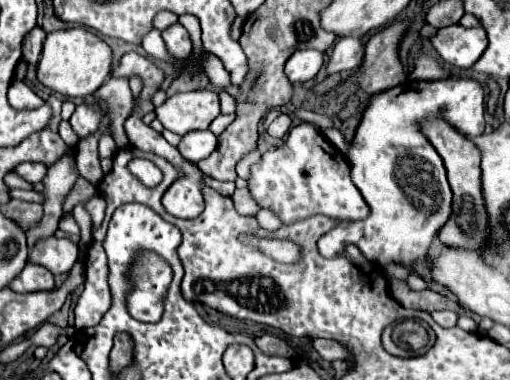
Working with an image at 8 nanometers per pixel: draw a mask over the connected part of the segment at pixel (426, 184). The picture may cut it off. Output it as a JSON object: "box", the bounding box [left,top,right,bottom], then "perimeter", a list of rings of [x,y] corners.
{"box":[321,80,485,268],"perimeter":[[[439,80],[439,82],[407,82],[395,86],[387,92],[371,96],[371,104],[363,114],[363,120],[357,128],[355,140],[349,146],[347,160],[351,164],[351,176],[367,206],[371,208],[369,216],[363,220],[341,220],[333,230],[323,234],[321,252],[331,258],[343,252],[345,244],[355,244],[363,252],[363,256],[377,264],[403,264],[407,268],[415,268],[417,264],[427,264],[427,254],[433,238],[447,224],[451,216],[451,188],[445,176],[445,166],[441,156],[433,150],[433,146],[421,136],[417,122],[425,116],[441,114],[449,124],[457,124],[457,130],[467,136],[477,136],[485,128],[483,120],[483,88],[475,80]]]}

